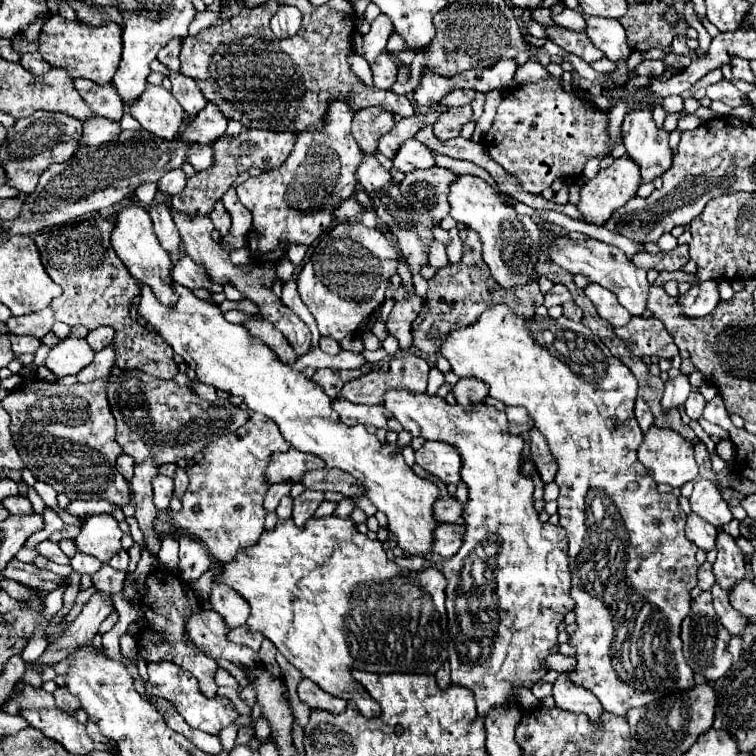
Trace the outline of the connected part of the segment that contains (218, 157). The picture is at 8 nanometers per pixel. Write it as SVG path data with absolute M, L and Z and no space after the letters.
M245 128L245 140L219 138L215 142L211 142L211 148L215 152L213 166L203 172L197 172L193 178L187 178L187 186L183 188L183 192L171 196L171 206L189 216L209 216L215 202L231 188L231 184L235 182L235 178L241 172L247 172L253 166L263 172L277 170L287 160L293 146L295 146L293 132L275 134L275 132L267 132L267 130L247 130Z

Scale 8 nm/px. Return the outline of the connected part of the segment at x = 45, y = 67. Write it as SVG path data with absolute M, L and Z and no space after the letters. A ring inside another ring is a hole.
M33 52L33 54L23 54L21 60L19 60L25 70L29 70L31 74L47 74L51 70L51 66L47 62L43 62L41 54L39 52Z

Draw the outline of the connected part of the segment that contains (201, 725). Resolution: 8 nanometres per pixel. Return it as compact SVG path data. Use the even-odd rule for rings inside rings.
M149 662L147 664L147 672L149 672L149 680L145 682L145 690L153 696L161 696L169 702L173 702L179 710L179 714L185 718L185 722L191 728L203 730L207 734L219 734L221 728L229 726L231 722L237 720L237 710L235 706L227 700L227 698L205 698L195 682L195 676L191 676L187 670L183 670L181 666L175 666L173 662Z

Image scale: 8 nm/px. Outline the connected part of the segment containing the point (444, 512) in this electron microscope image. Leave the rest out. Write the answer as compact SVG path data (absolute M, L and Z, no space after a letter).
M423 468L419 470L419 476L425 478L425 480L429 480L429 482L433 482L433 484L437 484L439 490L441 490L441 494L439 494L439 498L435 500L435 506L433 506L433 516L435 516L435 520L437 520L437 522L463 524L463 506L447 492L447 486L445 486L439 478L435 478L433 474L427 474L427 470L423 470Z

